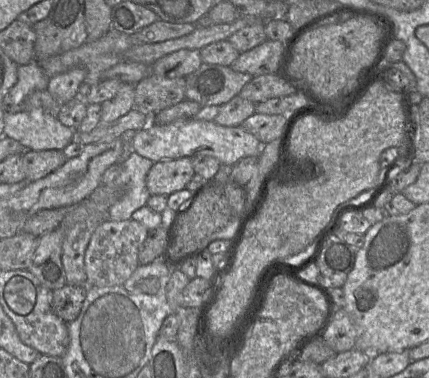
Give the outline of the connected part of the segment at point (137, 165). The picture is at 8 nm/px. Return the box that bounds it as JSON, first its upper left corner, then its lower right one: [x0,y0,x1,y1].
[106,150,154,221]

